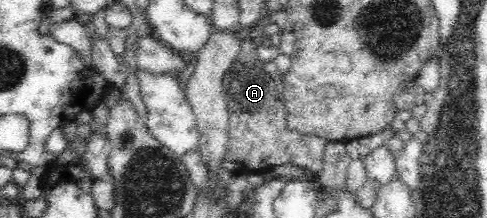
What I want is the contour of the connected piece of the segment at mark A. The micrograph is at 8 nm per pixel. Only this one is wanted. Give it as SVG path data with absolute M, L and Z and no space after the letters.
M243 38L239 57L227 69L226 76L223 77L223 86L225 87L230 114L228 132L230 139L223 164L224 170L230 174L250 174L258 168L275 167L289 162L289 164L306 169L313 176L323 168L324 150L329 144L329 140L323 137L301 134L291 130L286 125L285 109L280 99L278 87L275 85L275 81L271 79L271 75L265 72L263 65L259 60L256 42L249 38Z

